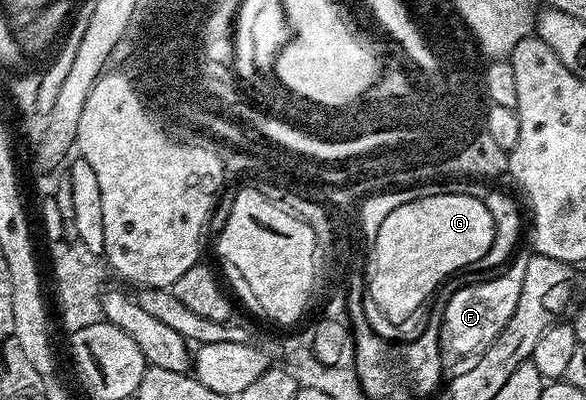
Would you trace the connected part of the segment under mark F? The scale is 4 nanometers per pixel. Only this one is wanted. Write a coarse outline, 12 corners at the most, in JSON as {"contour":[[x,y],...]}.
{"contour":[[531,249],[449,296],[438,340],[445,375],[476,367],[506,328]]}

